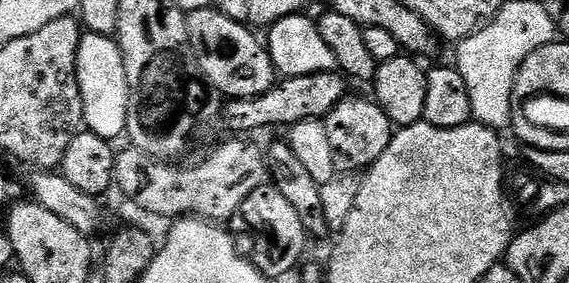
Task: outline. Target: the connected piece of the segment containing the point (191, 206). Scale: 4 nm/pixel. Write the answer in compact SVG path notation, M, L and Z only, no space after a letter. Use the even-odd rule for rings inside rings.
M230 139L223 145L218 145L203 161L195 165L182 165L186 163L167 163L159 161L141 153L133 147L119 152L114 158L114 179L116 189L119 189L130 201L135 201L146 213L155 213L158 217L170 217L169 219L181 219L183 217L196 217L205 219L211 223L227 223L238 217L238 208L256 191L256 187L267 184L266 159L263 150L257 149L250 139Z

